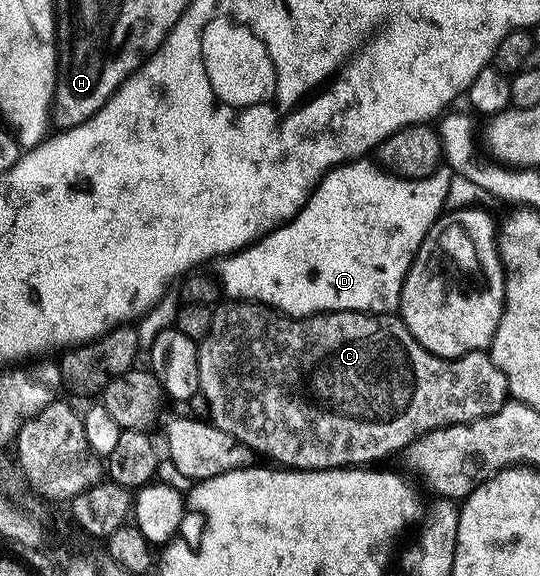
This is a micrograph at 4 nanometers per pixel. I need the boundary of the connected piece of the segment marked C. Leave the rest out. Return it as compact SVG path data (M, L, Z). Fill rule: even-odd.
M232 299L231 301L224 301L220 308L215 312L211 312L208 321L208 330L204 332L202 338L198 343L198 350L196 352L196 368L198 369L198 377L200 378L200 386L198 388L199 394L202 396L204 394L204 399L208 402L208 411L212 416L210 416L211 422L215 426L227 428L229 426L228 419L236 427L241 427L250 438L256 439L256 443L269 455L272 459L277 459L277 464L284 465L287 464L289 468L292 469L303 469L306 471L326 471L333 467L347 467L349 465L362 465L365 464L366 455L370 453L378 453L382 449L386 449L392 445L396 445L400 442L403 444L404 431L416 431L412 433L423 433L425 431L431 431L435 427L445 427L449 423L460 423L464 421L469 421L474 418L481 417L483 415L488 415L494 411L499 410L501 406L505 403L505 400L509 398L508 386L506 385L506 377L502 377L500 370L492 364L491 358L483 350L479 351L467 351L464 354L457 355L453 359L446 359L441 355L435 355L427 351L416 338L410 333L410 329L405 325L403 319L397 317L392 313L373 313L370 311L356 311L356 310L340 310L340 311L321 311L319 315L301 315L299 317L295 315L283 315L281 311L275 311L273 307L268 307L264 303L259 301L249 301L246 299ZM288 431L297 439L300 444L297 447L292 447L288 451Z

